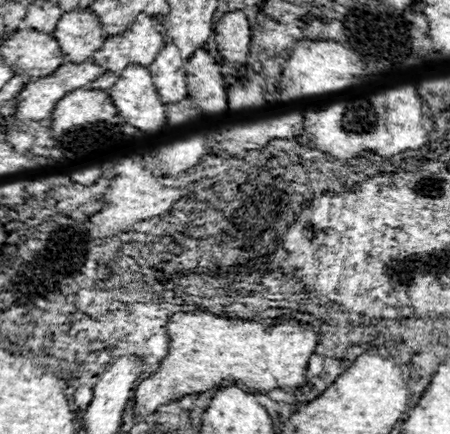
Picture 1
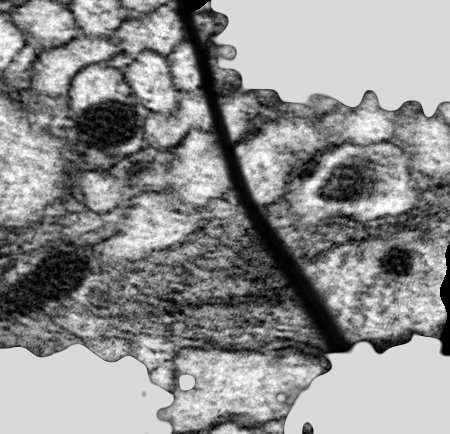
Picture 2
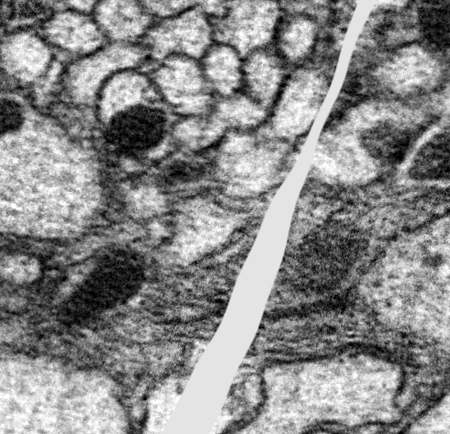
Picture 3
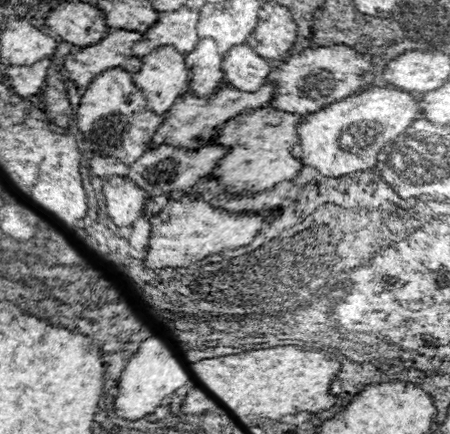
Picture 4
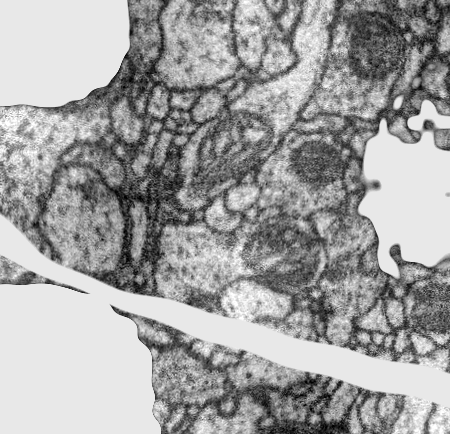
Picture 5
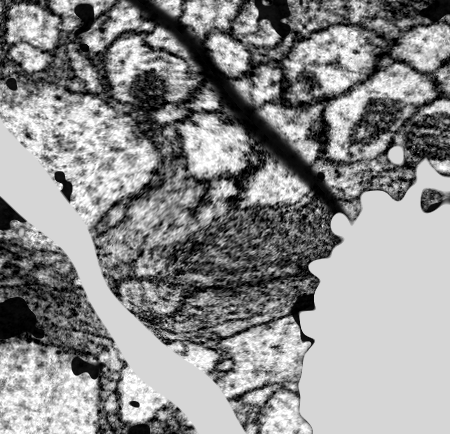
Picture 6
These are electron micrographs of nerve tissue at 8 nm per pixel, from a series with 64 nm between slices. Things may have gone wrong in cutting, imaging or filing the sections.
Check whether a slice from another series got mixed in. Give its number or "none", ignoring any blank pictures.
5

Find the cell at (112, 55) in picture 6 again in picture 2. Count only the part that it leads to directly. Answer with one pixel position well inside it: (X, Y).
(103, 104)

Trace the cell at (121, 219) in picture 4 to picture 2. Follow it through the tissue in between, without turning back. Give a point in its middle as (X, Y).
(104, 194)

